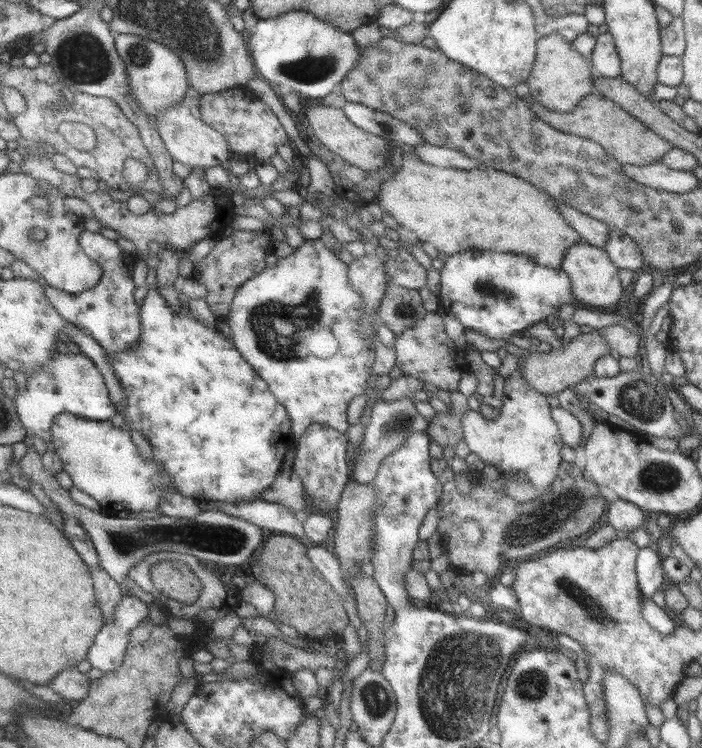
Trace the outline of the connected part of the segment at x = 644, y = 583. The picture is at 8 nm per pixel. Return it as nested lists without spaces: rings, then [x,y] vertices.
[[[652,545],[637,551],[636,580],[643,597],[656,598],[656,593],[666,580],[661,564],[662,558]]]

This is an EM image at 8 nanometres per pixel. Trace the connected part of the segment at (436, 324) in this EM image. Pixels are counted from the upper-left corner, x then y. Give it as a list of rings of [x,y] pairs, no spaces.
[[[426,311],[425,316],[413,326],[396,335],[394,338],[395,364],[400,368],[402,375],[431,383],[437,389],[451,393],[457,391],[461,376],[468,375],[469,370],[463,357],[466,351],[453,344],[445,334],[443,323],[441,316],[435,311]]]

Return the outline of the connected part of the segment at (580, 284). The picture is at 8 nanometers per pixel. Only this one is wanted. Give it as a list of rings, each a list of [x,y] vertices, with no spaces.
[[[582,239],[577,244],[571,244],[561,258],[560,268],[569,276],[571,292],[576,300],[595,307],[613,306],[619,302],[623,294],[618,268],[607,253],[597,246],[593,246]]]

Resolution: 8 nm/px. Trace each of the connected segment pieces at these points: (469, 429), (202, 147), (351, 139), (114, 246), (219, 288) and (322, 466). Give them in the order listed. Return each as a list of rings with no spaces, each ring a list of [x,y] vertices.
[[[515,370],[504,381],[500,415],[495,420],[487,420],[475,412],[467,410],[459,420],[462,440],[483,463],[494,465],[499,474],[507,477],[521,476],[547,490],[557,476],[561,458],[562,439],[557,426],[551,419],[550,406],[543,394],[539,394],[524,380],[522,372]]]
[[[190,86],[185,100],[181,104],[161,112],[154,122],[160,130],[162,139],[166,142],[166,147],[177,162],[187,164],[192,168],[213,168],[213,166],[221,166],[223,162],[229,161],[231,150],[227,138],[203,120],[201,99],[203,99],[203,94],[200,95],[193,86]]]
[[[313,106],[313,108],[305,108],[304,114],[309,122],[313,134],[335,154],[343,157],[345,162],[361,168],[361,170],[379,170],[381,166],[387,163],[387,139],[381,138],[379,135],[369,134],[364,129],[353,125],[343,115],[341,107],[333,106]]]
[[[86,229],[79,236],[79,244],[86,254],[103,267],[100,283],[81,294],[71,294],[49,286],[49,302],[59,310],[59,314],[63,314],[63,318],[92,334],[107,353],[133,349],[143,333],[142,306],[135,300],[137,286],[133,280],[136,255],[127,253],[116,240],[109,240],[99,232]]]
[[[272,228],[253,231],[235,230],[227,237],[217,237],[214,248],[194,266],[194,277],[209,289],[209,296],[206,299],[219,322],[228,320],[239,287],[267,269],[265,260],[269,254],[273,254],[273,249],[275,249],[275,238]]]
[[[320,423],[312,425],[306,431],[306,434],[302,435],[299,442],[296,442],[298,450],[294,470],[303,479],[303,485],[307,489],[307,497],[318,507],[319,513],[328,513],[334,518],[337,518],[343,487],[349,480],[350,468],[347,466],[347,442],[348,439],[344,432]]]

